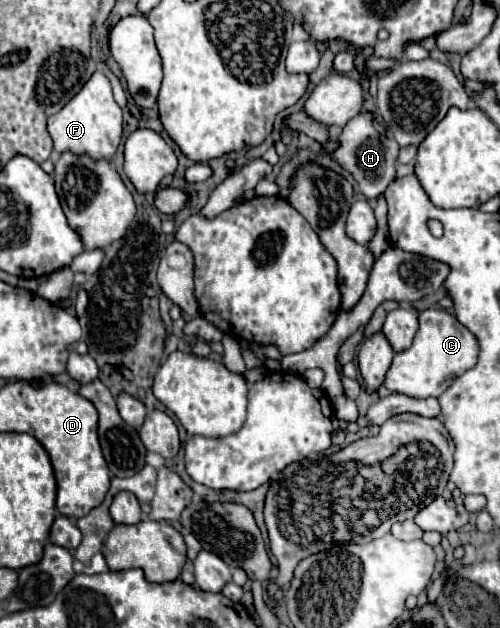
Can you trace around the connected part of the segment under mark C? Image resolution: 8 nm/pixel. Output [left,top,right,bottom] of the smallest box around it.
[383,309,479,399]

